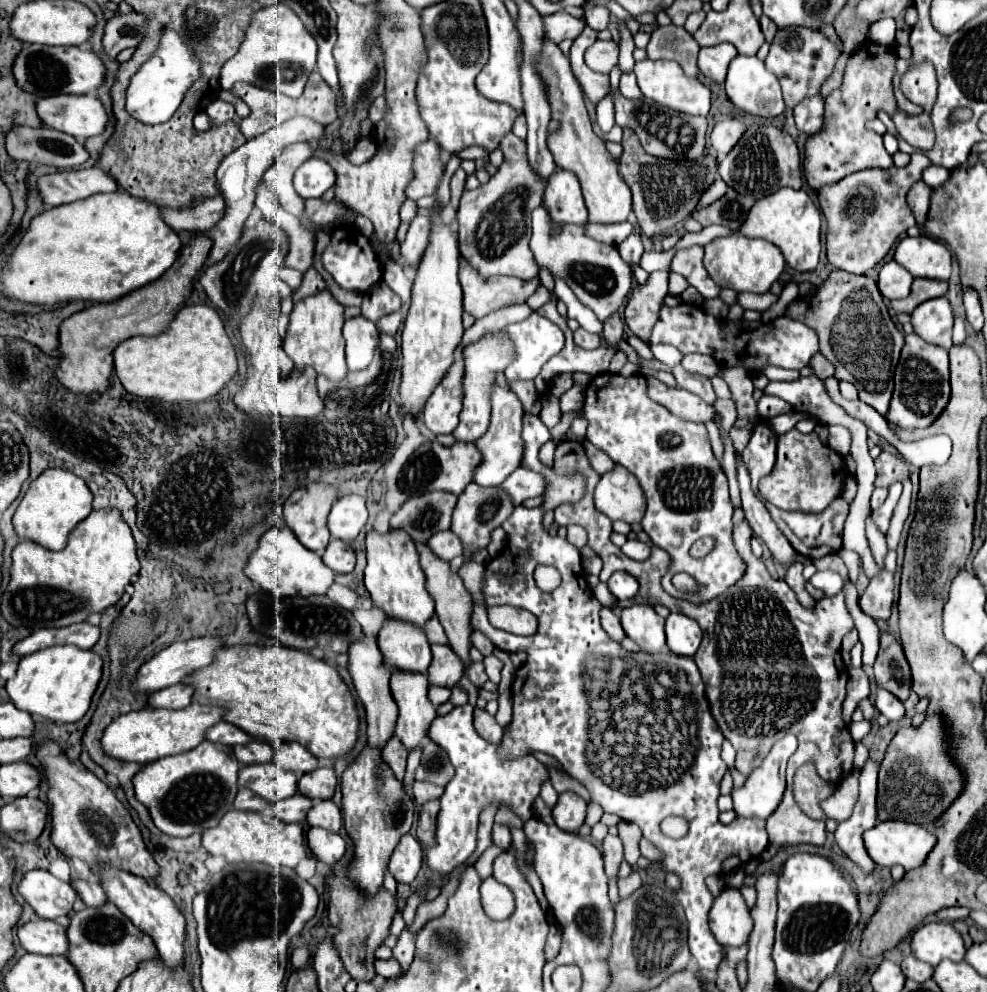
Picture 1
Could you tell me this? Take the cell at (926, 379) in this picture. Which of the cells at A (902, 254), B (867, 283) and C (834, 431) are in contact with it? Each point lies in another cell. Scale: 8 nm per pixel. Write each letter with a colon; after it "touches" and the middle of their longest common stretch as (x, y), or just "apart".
A: apart
B: touches (892, 376)
C: apart

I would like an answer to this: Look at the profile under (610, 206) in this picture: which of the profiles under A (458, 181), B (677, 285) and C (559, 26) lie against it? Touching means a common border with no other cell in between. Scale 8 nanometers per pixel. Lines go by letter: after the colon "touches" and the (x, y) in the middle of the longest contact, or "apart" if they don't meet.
A: apart
B: apart
C: touches (551, 41)

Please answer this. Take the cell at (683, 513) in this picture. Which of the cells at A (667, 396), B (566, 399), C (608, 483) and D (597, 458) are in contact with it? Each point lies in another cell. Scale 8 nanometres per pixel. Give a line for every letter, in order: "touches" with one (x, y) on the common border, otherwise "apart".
A: touches (667, 408)
B: touches (585, 397)
C: touches (638, 484)
D: touches (600, 450)

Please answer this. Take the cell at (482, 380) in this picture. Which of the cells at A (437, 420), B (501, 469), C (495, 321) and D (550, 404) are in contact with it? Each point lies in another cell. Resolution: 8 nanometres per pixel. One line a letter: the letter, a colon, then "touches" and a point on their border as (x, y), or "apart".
A: touches (463, 392)
B: touches (490, 412)
C: touches (477, 341)
D: apart

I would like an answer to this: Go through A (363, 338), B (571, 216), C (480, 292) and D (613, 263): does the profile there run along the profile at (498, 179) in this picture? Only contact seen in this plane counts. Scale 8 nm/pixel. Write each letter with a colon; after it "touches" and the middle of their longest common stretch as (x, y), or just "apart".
A: apart
B: touches (542, 194)
C: touches (496, 275)
D: touches (530, 237)

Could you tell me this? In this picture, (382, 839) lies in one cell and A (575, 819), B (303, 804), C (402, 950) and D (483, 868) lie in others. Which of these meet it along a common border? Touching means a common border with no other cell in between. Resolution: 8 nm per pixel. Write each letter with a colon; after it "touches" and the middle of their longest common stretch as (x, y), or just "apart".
A: apart
B: apart
C: apart
D: apart

